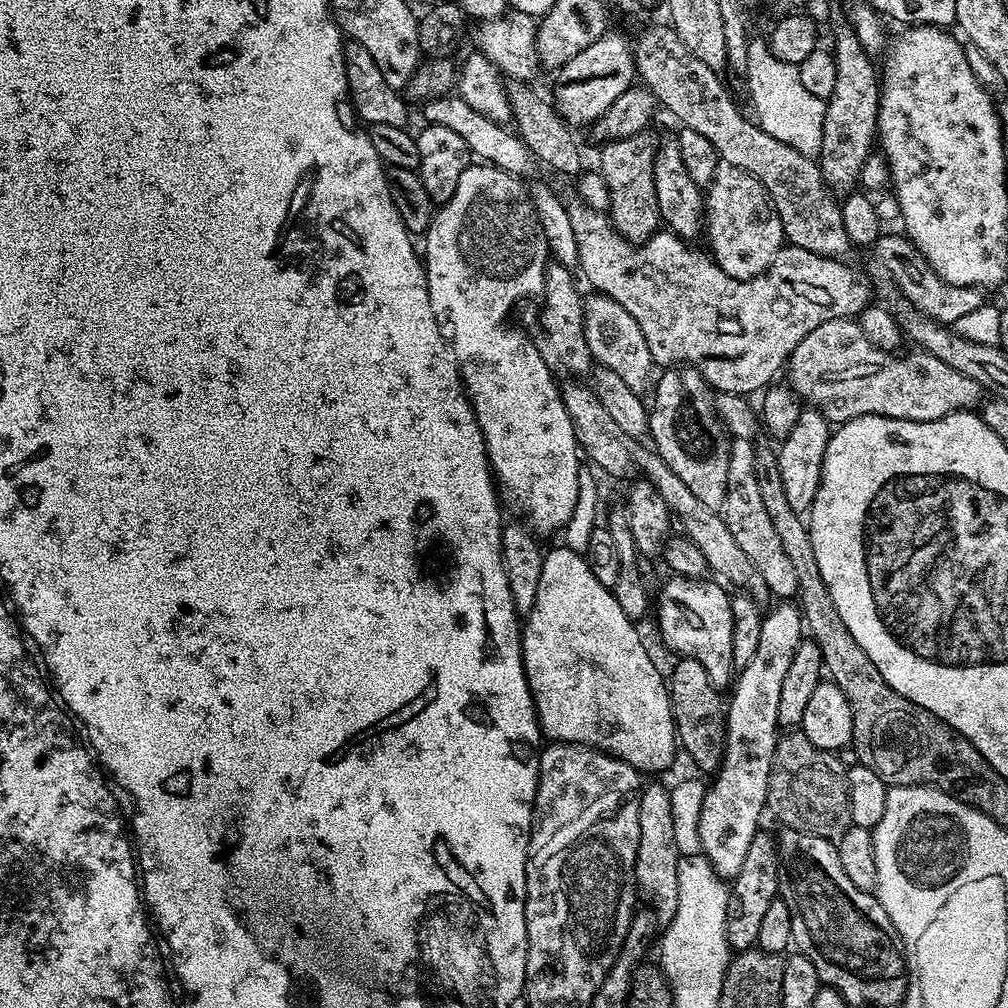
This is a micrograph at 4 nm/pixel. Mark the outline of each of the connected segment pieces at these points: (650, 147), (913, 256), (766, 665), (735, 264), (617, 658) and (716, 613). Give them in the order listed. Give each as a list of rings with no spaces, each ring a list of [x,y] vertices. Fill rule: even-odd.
[[[645,130],[628,138],[609,140],[600,152],[598,170],[606,178],[610,190],[608,215],[612,227],[621,232],[632,244],[642,244],[661,231],[662,221],[658,210],[658,194],[654,190],[654,158],[658,147],[657,137]]]
[[[881,235],[874,245],[876,256],[880,259],[879,267],[890,277],[891,283],[900,289],[900,293],[915,306],[918,312],[923,312],[931,320],[939,324],[954,326],[958,318],[978,310],[986,302],[986,296],[981,289],[970,286],[954,286],[947,284],[937,272],[926,262],[926,258],[908,239],[907,235]]]
[[[780,602],[777,608],[767,609],[762,622],[762,634],[758,638],[758,650],[754,650],[754,658],[744,668],[739,669],[731,689],[732,697],[726,700],[726,727],[728,733],[724,739],[724,761],[719,770],[711,777],[707,792],[702,802],[702,810],[698,817],[698,835],[701,839],[700,851],[710,862],[710,866],[725,878],[735,878],[738,870],[742,870],[742,862],[750,842],[754,842],[761,827],[760,815],[765,815],[768,802],[768,783],[770,782],[770,766],[774,758],[774,750],[778,739],[778,697],[782,690],[782,682],[786,678],[786,670],[794,659],[794,650],[798,650],[801,640],[806,636],[806,625],[802,613],[795,603]]]
[[[723,161],[705,193],[704,232],[716,264],[740,281],[764,272],[785,239],[779,215],[762,182],[750,172]]]
[[[563,546],[547,549],[542,562],[542,578],[538,578],[538,595],[534,598],[534,606],[526,613],[522,624],[522,639],[520,650],[524,654],[524,673],[532,691],[532,701],[536,703],[536,721],[540,723],[540,731],[549,741],[562,744],[585,744],[591,748],[598,748],[609,756],[616,756],[622,762],[634,766],[637,772],[664,772],[672,764],[672,759],[678,753],[678,737],[676,734],[676,720],[672,717],[672,703],[668,697],[668,685],[665,677],[660,676],[656,664],[650,653],[644,649],[640,636],[636,633],[637,625],[626,614],[622,614],[622,606],[614,598],[610,588],[602,586],[598,578],[594,578],[594,570],[590,570],[587,559],[581,553]]]
[[[672,578],[672,581],[660,592],[660,601],[655,601],[654,616],[660,623],[660,636],[664,644],[680,658],[697,660],[706,666],[710,674],[710,682],[715,688],[724,690],[733,683],[734,669],[732,666],[732,596],[724,593],[725,585],[712,578],[685,579]]]

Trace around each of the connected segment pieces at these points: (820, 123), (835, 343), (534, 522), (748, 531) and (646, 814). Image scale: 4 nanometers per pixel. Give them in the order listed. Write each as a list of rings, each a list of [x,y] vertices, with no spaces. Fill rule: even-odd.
[[[753,39],[748,45],[748,64],[742,69],[743,75],[748,75],[748,92],[752,95],[752,108],[756,111],[754,120],[766,134],[778,138],[787,146],[792,146],[799,153],[813,158],[819,157],[822,150],[822,134],[824,133],[824,106],[826,101],[822,98],[814,98],[806,86],[802,86],[802,78],[798,78],[797,65],[790,62],[782,62],[768,49],[763,39]]]
[[[855,319],[831,320],[822,322],[822,326],[810,330],[810,334],[806,334],[802,342],[798,342],[798,346],[788,358],[786,380],[801,401],[818,409],[832,426],[839,426],[863,416],[934,422],[951,412],[975,409],[981,403],[980,383],[974,378],[966,378],[966,374],[958,374],[958,370],[954,370],[954,366],[946,366],[942,358],[934,358],[934,354],[923,350],[912,350],[909,356],[900,355],[882,350],[870,342]]]
[[[469,163],[458,182],[458,190],[454,190],[445,204],[439,205],[432,224],[422,236],[422,259],[430,290],[430,306],[444,339],[452,345],[460,379],[468,391],[468,399],[484,435],[493,477],[528,515],[527,523],[537,533],[559,533],[566,522],[570,522],[574,502],[578,502],[582,456],[570,414],[566,414],[564,399],[560,397],[561,385],[546,366],[537,341],[535,344],[527,340],[518,329],[507,324],[508,311],[515,306],[516,300],[539,297],[543,293],[550,263],[546,234],[535,213],[532,193],[526,184],[524,188],[523,183],[521,177],[504,172],[493,164]]]
[[[733,439],[729,452],[730,466],[726,470],[726,502],[722,515],[730,534],[734,534],[734,542],[742,546],[746,558],[754,562],[754,570],[762,574],[762,582],[766,582],[769,593],[776,598],[792,598],[798,590],[798,577],[794,575],[794,562],[786,558],[786,550],[782,550],[782,541],[766,515],[766,505],[762,502],[762,494],[758,491],[758,478],[754,476],[755,445],[751,439]]]
[[[660,784],[643,785],[638,810],[638,858],[636,859],[636,887],[639,895],[644,896],[657,921],[668,925],[678,910],[678,862],[681,854],[674,840],[674,819],[671,810],[671,794],[667,787]]]

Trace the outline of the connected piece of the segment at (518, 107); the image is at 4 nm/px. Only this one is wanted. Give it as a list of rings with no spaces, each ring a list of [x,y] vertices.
[[[509,79],[507,86],[515,131],[524,140],[533,157],[539,163],[541,160],[542,163],[549,164],[556,172],[565,172],[566,175],[575,177],[581,171],[580,144],[572,133],[575,131],[556,111],[555,103],[549,97],[547,100],[538,89],[532,88],[536,86],[529,81]]]

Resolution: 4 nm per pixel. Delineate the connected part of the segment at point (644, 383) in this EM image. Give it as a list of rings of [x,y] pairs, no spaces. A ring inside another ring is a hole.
[[[597,292],[590,294],[584,299],[584,325],[586,342],[590,346],[593,359],[601,367],[618,374],[618,378],[621,378],[622,382],[637,395],[645,395],[651,387],[652,380],[651,378],[649,380],[649,376],[652,368],[654,369],[654,361],[646,343],[645,334],[629,311],[623,309],[618,302]]]

